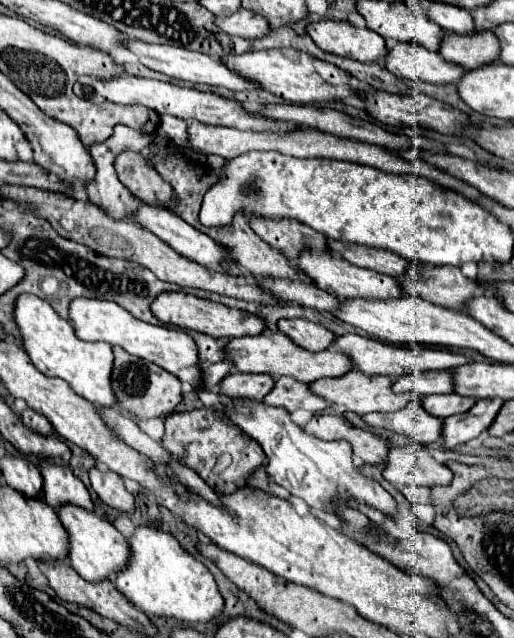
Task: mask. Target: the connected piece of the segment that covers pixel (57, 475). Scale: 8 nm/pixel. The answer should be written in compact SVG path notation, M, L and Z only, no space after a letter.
M43 461L41 467L45 503L49 503L53 509L61 509L63 505L75 505L93 511L93 501L87 487L67 467L51 465L47 461Z

